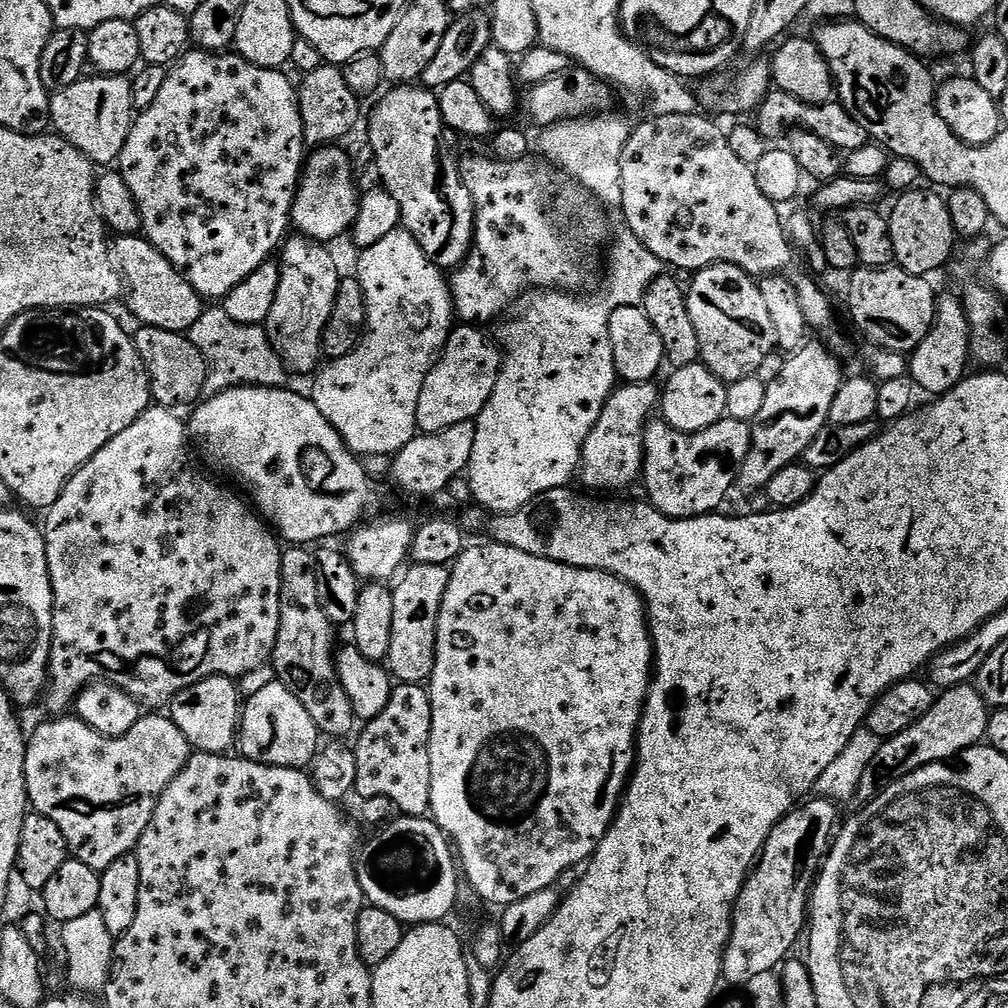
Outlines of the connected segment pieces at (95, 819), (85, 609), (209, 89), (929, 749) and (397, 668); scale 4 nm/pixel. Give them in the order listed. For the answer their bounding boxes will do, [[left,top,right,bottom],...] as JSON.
[[24,714,194,872],[42,406,281,713],[118,50,306,301],[855,683,989,805],[386,564,449,685]]

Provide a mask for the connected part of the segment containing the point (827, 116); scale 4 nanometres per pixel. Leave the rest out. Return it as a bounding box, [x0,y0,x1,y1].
[754,90,870,154]

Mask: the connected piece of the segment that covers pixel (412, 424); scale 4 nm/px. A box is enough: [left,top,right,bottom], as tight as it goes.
[310,227,454,457]

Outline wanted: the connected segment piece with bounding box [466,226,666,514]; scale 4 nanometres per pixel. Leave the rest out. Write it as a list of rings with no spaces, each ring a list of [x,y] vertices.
[[[621,227],[621,232],[616,237],[614,236],[611,237],[611,240],[613,239],[612,249],[608,252],[608,269],[604,272],[604,281],[601,282],[600,289],[593,296],[584,296],[581,300],[575,300],[577,298],[575,295],[563,290],[532,290],[527,294],[521,295],[511,305],[511,308],[513,307],[512,316],[505,315],[499,321],[499,324],[501,323],[500,329],[497,330],[497,337],[495,336],[495,339],[502,349],[500,377],[494,386],[494,394],[490,394],[486,406],[480,411],[479,416],[474,421],[476,426],[474,450],[470,454],[470,462],[466,469],[466,479],[472,491],[473,501],[489,513],[511,514],[518,511],[522,506],[526,506],[526,502],[530,502],[535,496],[542,495],[546,490],[569,487],[573,483],[571,480],[574,480],[580,466],[582,446],[586,442],[590,430],[598,422],[606,402],[611,398],[614,389],[617,387],[618,377],[616,367],[614,366],[614,346],[610,346],[610,326],[608,325],[610,314],[614,314],[614,310],[618,310],[622,306],[641,307],[648,288],[659,276],[665,275],[666,266],[657,256],[650,254],[650,250],[646,250],[646,246],[642,246],[642,242],[628,227]]]

